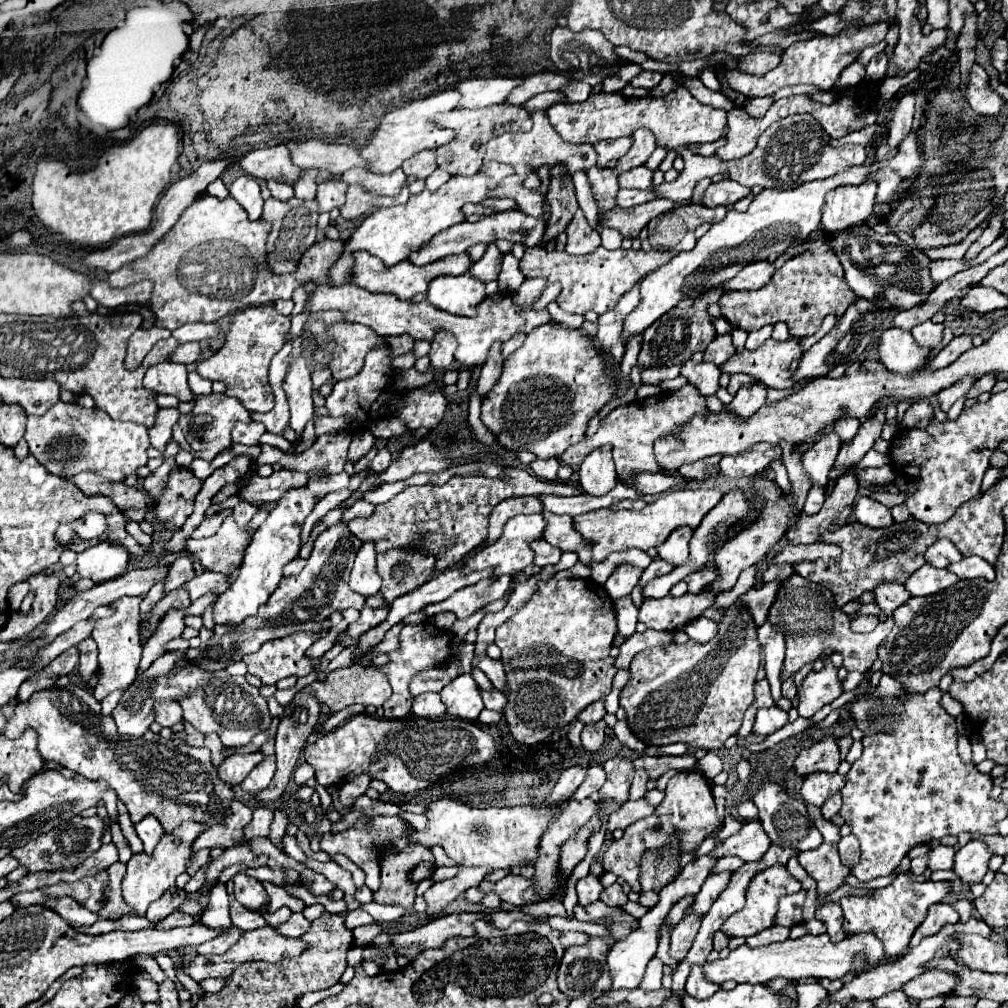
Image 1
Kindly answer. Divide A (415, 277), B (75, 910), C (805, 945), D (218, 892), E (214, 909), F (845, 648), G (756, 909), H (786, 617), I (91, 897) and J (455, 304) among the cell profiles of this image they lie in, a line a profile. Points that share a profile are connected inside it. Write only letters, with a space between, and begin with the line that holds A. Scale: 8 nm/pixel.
A
B
C
D E
F H
G
I
J

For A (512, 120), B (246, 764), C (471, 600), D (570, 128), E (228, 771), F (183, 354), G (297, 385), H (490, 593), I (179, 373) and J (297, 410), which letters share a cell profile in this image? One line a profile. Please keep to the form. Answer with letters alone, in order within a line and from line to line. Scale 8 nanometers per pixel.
A
B E
C H
D
F
G J
I

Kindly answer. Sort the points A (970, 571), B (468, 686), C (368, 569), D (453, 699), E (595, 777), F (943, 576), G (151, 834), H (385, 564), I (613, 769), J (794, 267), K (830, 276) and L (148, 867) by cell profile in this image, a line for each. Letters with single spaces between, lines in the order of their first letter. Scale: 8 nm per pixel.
A
B D
C
E
F
G
H
I
J K
L

